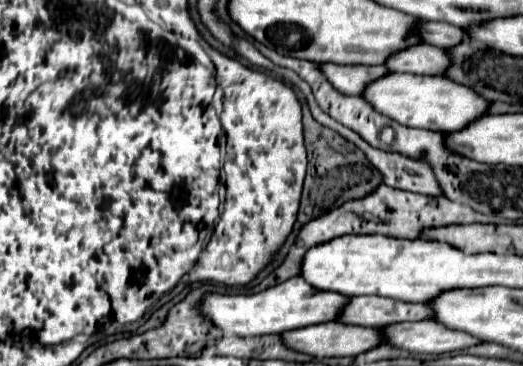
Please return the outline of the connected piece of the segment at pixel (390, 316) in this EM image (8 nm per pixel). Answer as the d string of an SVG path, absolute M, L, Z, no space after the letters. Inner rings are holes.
M357 296L345 306L339 322L383 328L397 322L417 322L431 318L433 308L427 304L407 304L383 296Z

